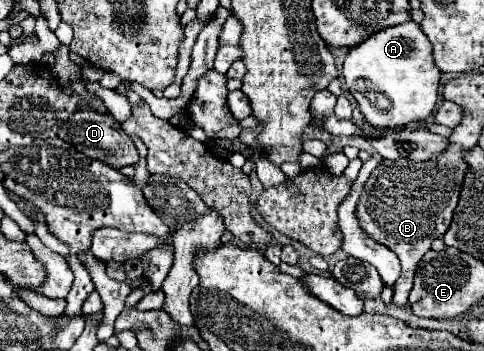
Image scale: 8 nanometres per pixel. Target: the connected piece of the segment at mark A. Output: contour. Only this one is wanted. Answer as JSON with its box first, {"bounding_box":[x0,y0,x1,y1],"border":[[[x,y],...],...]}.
{"bounding_box":[343,21,441,127],"border":[[[405,21],[395,27],[387,27],[369,35],[363,43],[351,47],[343,61],[343,79],[349,93],[361,107],[365,119],[375,127],[403,127],[411,121],[423,121],[431,117],[435,103],[437,103],[437,89],[439,89],[441,73],[435,67],[431,43],[423,35],[421,27],[415,21]]]}

